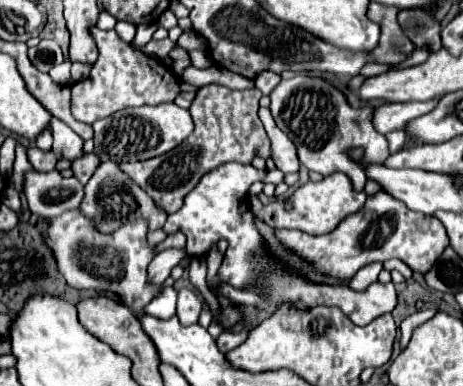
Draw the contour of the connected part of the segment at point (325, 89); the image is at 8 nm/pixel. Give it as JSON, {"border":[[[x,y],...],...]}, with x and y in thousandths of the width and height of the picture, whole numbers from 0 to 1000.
{"border":[[[639,197],[631,207],[609,207],[583,244],[583,290],[596,326],[635,368],[644,389],[648,425],[665,440],[691,451],[743,446],[769,492],[786,492],[790,446],[782,425],[756,415],[752,389],[786,383],[786,420],[825,425],[842,394],[829,347],[821,347],[803,321],[803,280],[765,285],[747,249],[704,202]]]}

